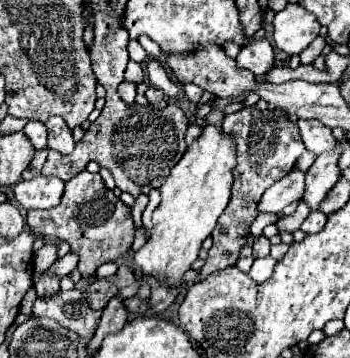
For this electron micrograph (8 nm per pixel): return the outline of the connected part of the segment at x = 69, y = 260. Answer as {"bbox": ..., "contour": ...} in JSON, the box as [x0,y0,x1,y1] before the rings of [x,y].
{"bbox":[33,252,78,278],"contour":[[[69,252],[67,255],[58,258],[57,261],[43,273],[34,273],[33,278],[39,278],[42,274],[54,272],[62,278],[63,275],[69,274],[72,270],[77,267],[78,256],[72,252]]]}

